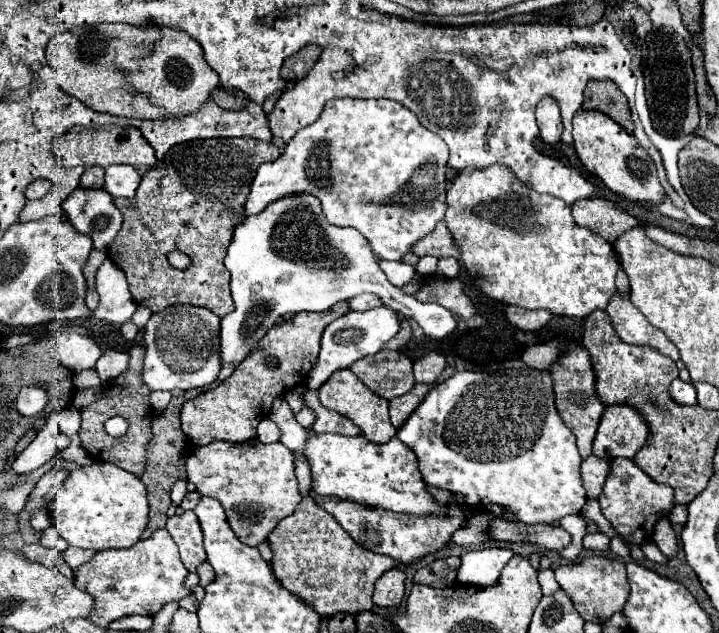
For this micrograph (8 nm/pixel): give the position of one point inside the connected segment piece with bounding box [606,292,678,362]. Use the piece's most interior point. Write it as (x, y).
(630, 324)

